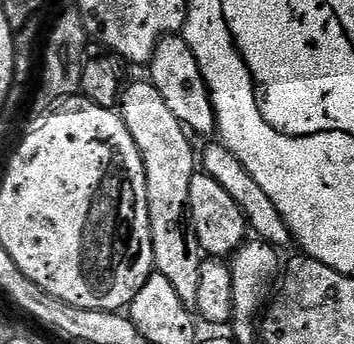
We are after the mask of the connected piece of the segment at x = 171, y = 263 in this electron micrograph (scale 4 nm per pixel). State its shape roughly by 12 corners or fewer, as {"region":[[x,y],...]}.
{"region":[[150,80],[119,95],[145,167],[155,269],[194,307],[197,149]]}

